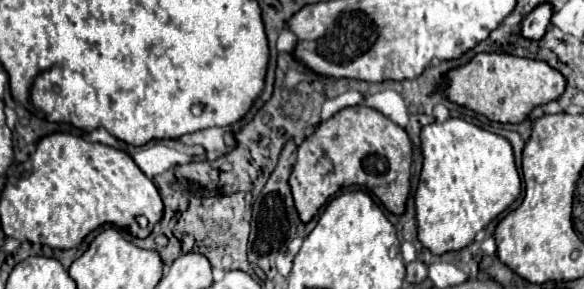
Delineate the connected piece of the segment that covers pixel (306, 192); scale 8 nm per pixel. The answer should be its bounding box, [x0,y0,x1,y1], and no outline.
[290,106,412,222]

